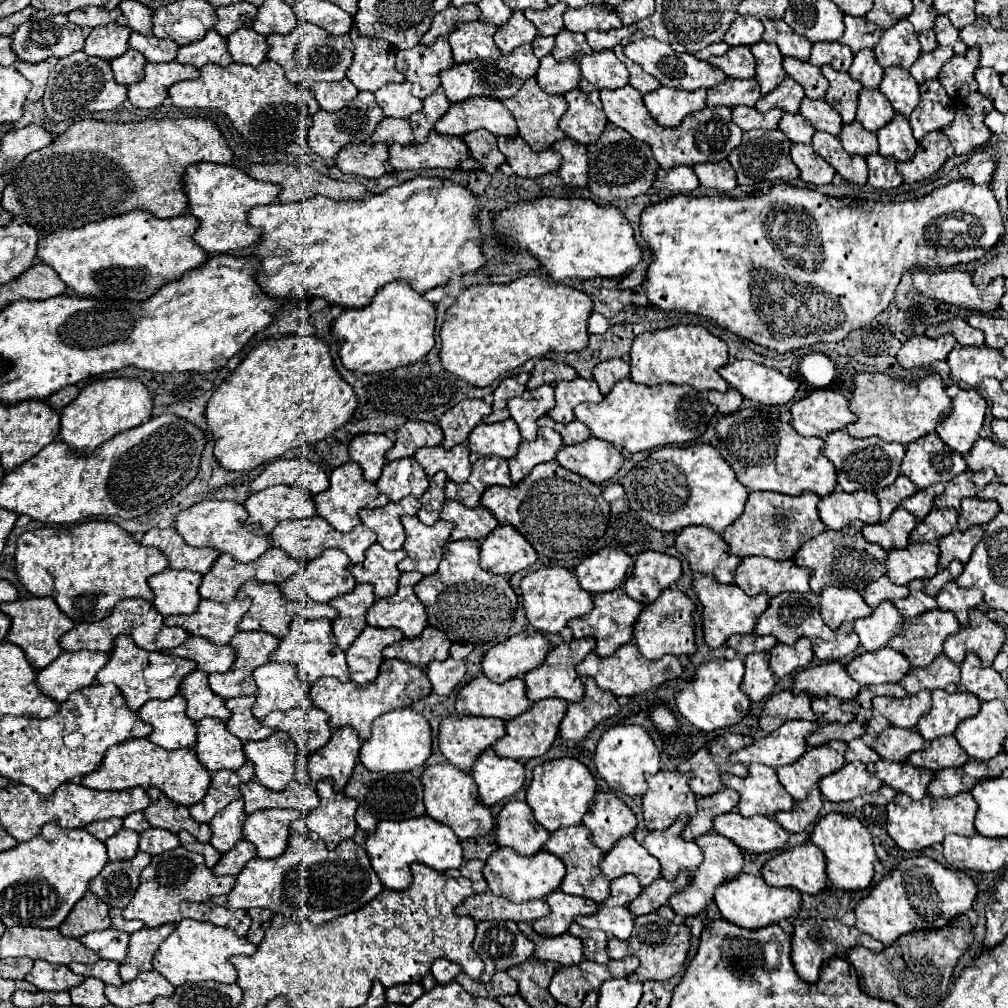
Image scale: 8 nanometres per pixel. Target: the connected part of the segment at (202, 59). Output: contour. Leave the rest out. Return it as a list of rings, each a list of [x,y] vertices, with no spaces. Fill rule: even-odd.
[[[210,30],[198,42],[180,46],[176,60],[182,64],[192,64],[196,68],[202,68],[204,64],[210,64],[210,62],[214,62],[218,66],[228,66],[234,62],[226,48],[226,40],[222,36],[218,36],[218,32],[214,32],[214,30]]]

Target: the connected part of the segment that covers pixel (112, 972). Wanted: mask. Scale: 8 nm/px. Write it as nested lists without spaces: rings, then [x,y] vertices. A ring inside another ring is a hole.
[[[98,960],[96,964],[76,964],[76,962],[72,962],[68,966],[70,966],[72,972],[76,972],[84,978],[92,976],[92,978],[102,980],[104,984],[124,984],[124,980],[118,974],[120,964],[112,962],[112,960]]]

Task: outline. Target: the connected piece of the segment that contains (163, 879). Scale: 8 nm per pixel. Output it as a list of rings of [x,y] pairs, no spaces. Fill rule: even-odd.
[[[176,848],[158,856],[152,856],[152,862],[140,874],[140,886],[122,916],[126,920],[142,920],[146,926],[156,928],[168,922],[180,922],[184,918],[194,918],[200,922],[210,922],[216,926],[224,926],[234,930],[238,936],[246,936],[250,928],[250,916],[246,910],[228,910],[222,906],[214,906],[210,902],[212,896],[230,894],[236,878],[232,876],[216,876],[210,868],[206,868],[204,858],[200,854],[188,852],[186,848]]]

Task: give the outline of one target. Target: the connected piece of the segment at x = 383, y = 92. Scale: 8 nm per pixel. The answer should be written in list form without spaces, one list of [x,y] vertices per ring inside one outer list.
[[[386,84],[376,92],[376,102],[382,106],[384,116],[390,118],[408,118],[410,114],[422,110],[422,100],[414,98],[410,92],[412,84]]]

